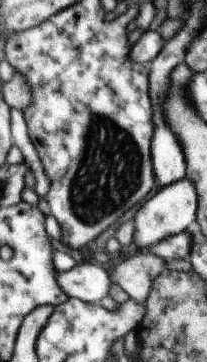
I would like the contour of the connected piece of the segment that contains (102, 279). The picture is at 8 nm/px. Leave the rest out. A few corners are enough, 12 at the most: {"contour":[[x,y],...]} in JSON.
{"contour":[[90,262],[59,271],[66,297],[98,304],[108,274]]}

